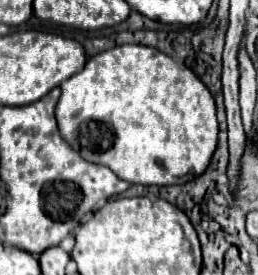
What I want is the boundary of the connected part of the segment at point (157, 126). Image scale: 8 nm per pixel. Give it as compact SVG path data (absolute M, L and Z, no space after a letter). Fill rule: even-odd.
M124 44L106 52L100 52L96 56L92 56L84 70L78 72L76 76L68 78L62 86L62 96L60 102L56 106L56 120L58 120L58 128L62 138L84 158L96 164L104 164L108 166L116 176L120 176L122 180L128 180L130 184L144 184L144 186L172 186L172 184L186 184L198 176L202 176L216 152L218 146L218 118L216 118L216 104L214 98L210 94L210 90L204 86L204 82L182 62L174 62L170 56L148 48L148 46L138 46L138 44Z

